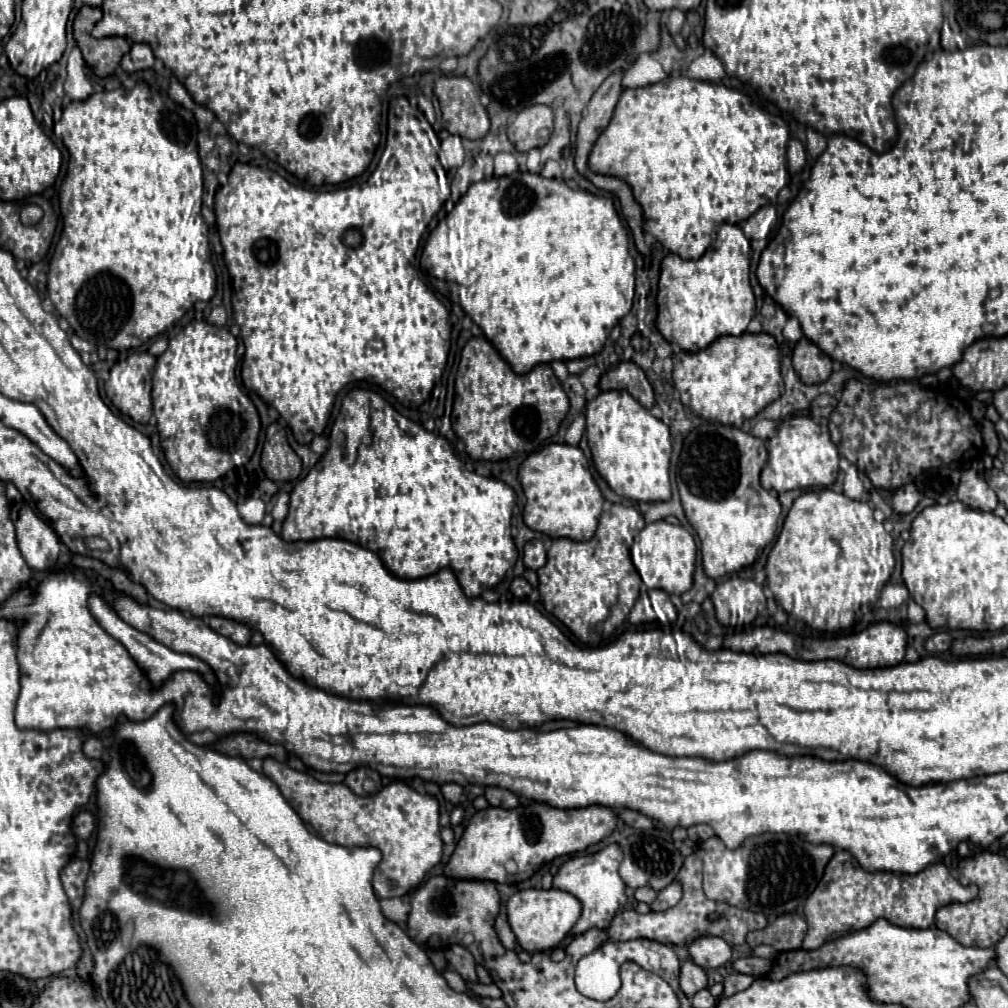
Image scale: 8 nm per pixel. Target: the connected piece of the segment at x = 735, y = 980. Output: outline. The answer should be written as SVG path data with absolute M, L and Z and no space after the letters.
M731 974L731 976L727 976L725 982L723 982L723 994L721 994L721 998L717 998L717 1002L721 1002L723 998L733 996L733 994L739 992L739 990L745 990L745 988L751 986L751 984L753 984L753 978L751 978L751 976L741 976L741 974Z

